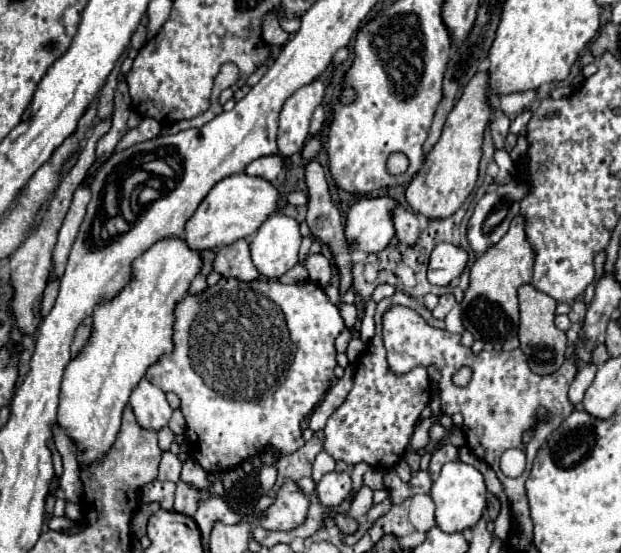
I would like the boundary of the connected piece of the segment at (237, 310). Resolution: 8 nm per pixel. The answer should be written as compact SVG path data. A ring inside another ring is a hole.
M221 279L219 285L221 289L219 293L219 301L217 303L217 293L213 287L205 289L201 295L187 295L185 301L181 301L175 309L175 333L173 333L173 343L175 343L175 351L169 355L169 357L163 357L159 363L155 363L153 367L149 367L147 371L147 381L151 381L155 387L159 387L161 391L169 393L177 393L181 397L181 411L183 411L183 417L187 421L187 447L189 447L189 455L207 471L207 473L223 473L223 471L229 471L237 465L241 465L245 459L249 457L257 457L257 455L263 455L267 449L273 449L275 455L281 459L281 457L287 457L287 453L295 453L297 449L301 449L305 445L305 439L303 439L303 433L301 433L301 421L305 417L311 415L311 411L323 401L327 389L331 387L331 379L335 377L333 369L337 367L337 351L335 351L335 339L337 335L343 331L345 323L339 315L339 309L329 301L329 297L325 295L325 291L321 287L317 287L315 283L311 281L305 281L305 283L295 283L295 285L283 285L279 281L263 281L263 279L255 279L255 281L235 281L235 279ZM215 311L229 311L225 321L221 321L221 317L215 317L217 313Z

